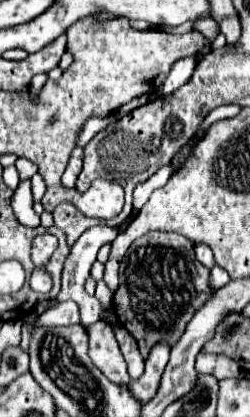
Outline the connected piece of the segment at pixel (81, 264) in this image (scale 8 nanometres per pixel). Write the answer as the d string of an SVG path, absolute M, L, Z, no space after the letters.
M108 225L91 227L78 237L78 241L72 245L72 251L66 259L62 271L62 291L56 299L58 301L72 299L74 303L78 303L84 315L84 329L96 323L102 313L100 301L84 291L84 281L90 275L90 267L96 261L98 249L104 243L112 243L116 235L118 235L118 227L108 227Z

